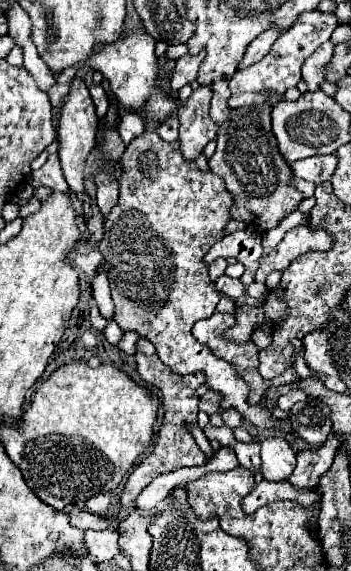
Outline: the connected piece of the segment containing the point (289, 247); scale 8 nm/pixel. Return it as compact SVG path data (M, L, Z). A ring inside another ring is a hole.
M298 225L290 229L280 245L268 255L260 259L260 269L256 273L256 281L264 283L270 271L284 271L296 257L300 257L306 251L318 251L332 247L330 235L326 231L312 231L308 225Z

